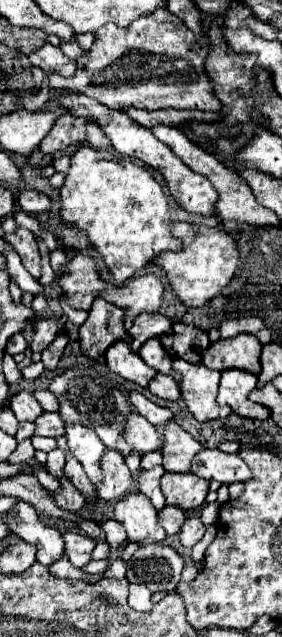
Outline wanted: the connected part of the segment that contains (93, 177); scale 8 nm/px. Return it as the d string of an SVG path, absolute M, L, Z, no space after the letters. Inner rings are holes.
M81 146L71 156L71 168L59 194L61 220L87 232L91 246L101 254L117 284L135 276L153 254L179 250L179 240L169 234L169 202L163 188L137 162L113 162L105 158L103 150Z

